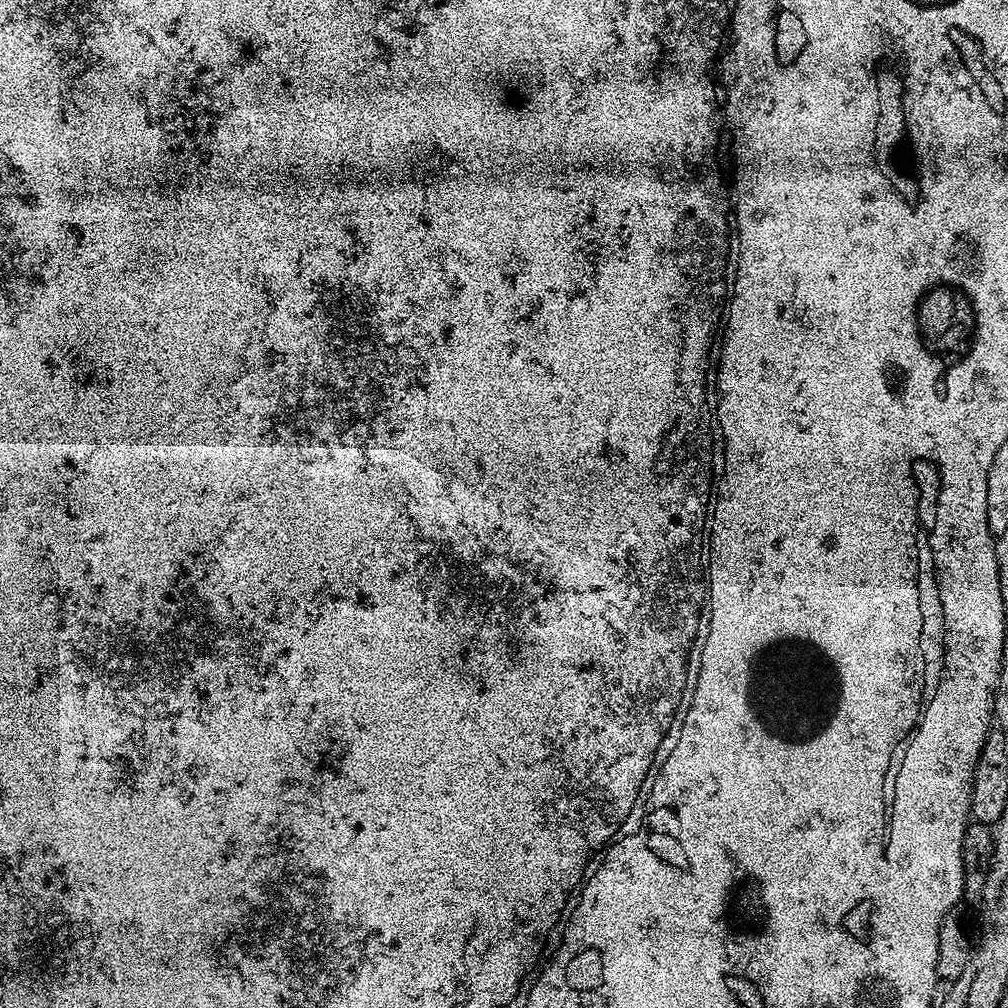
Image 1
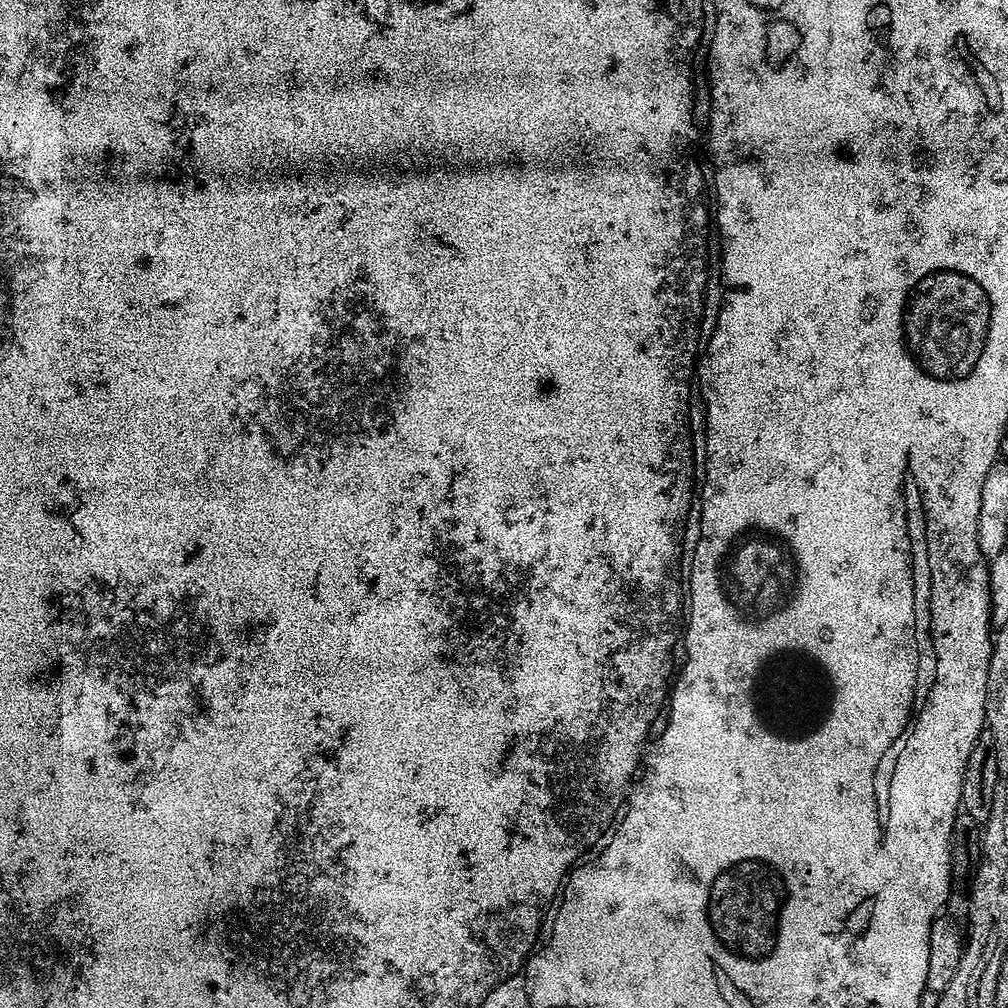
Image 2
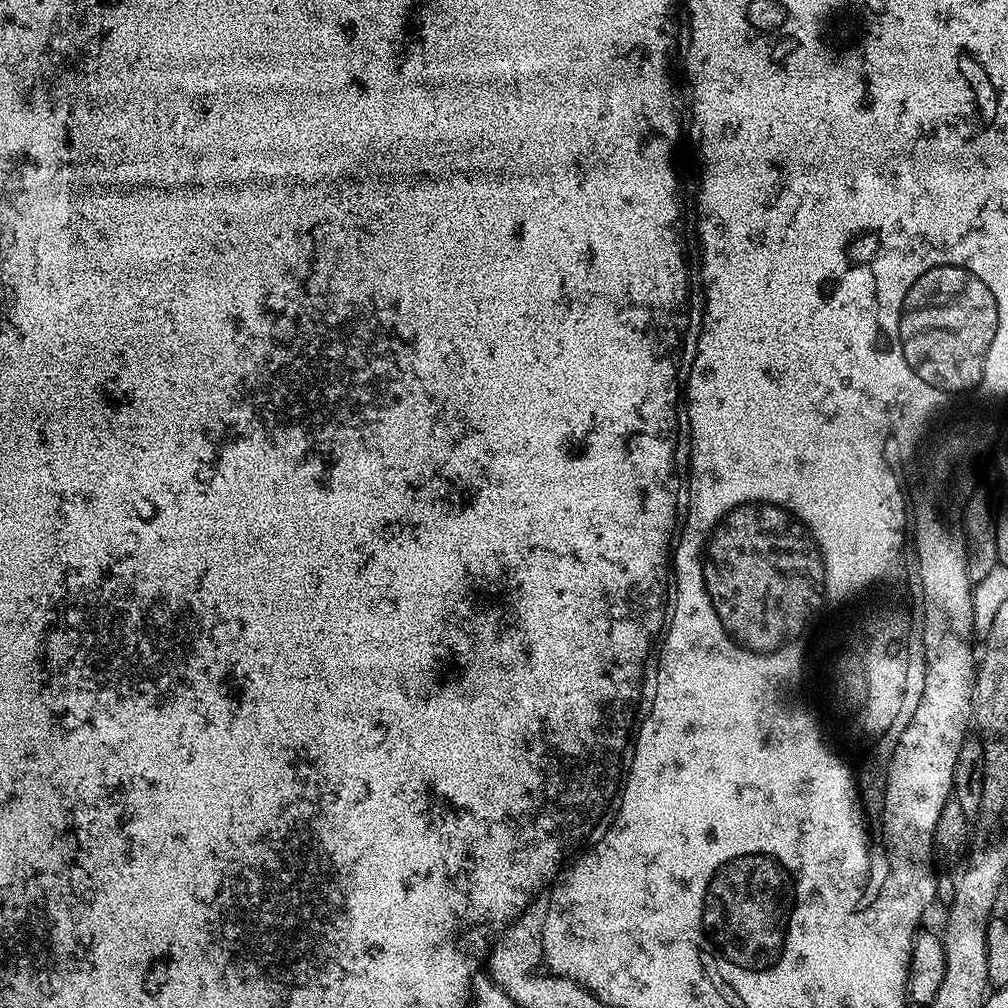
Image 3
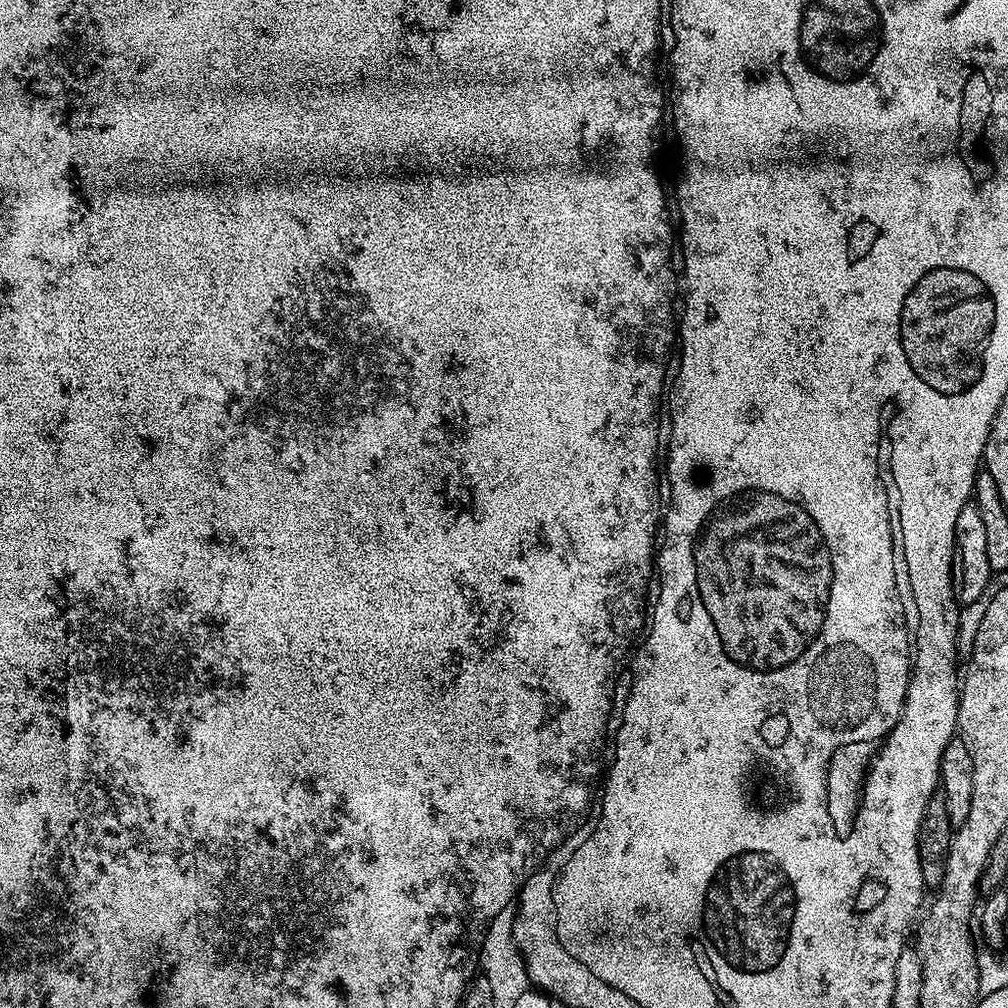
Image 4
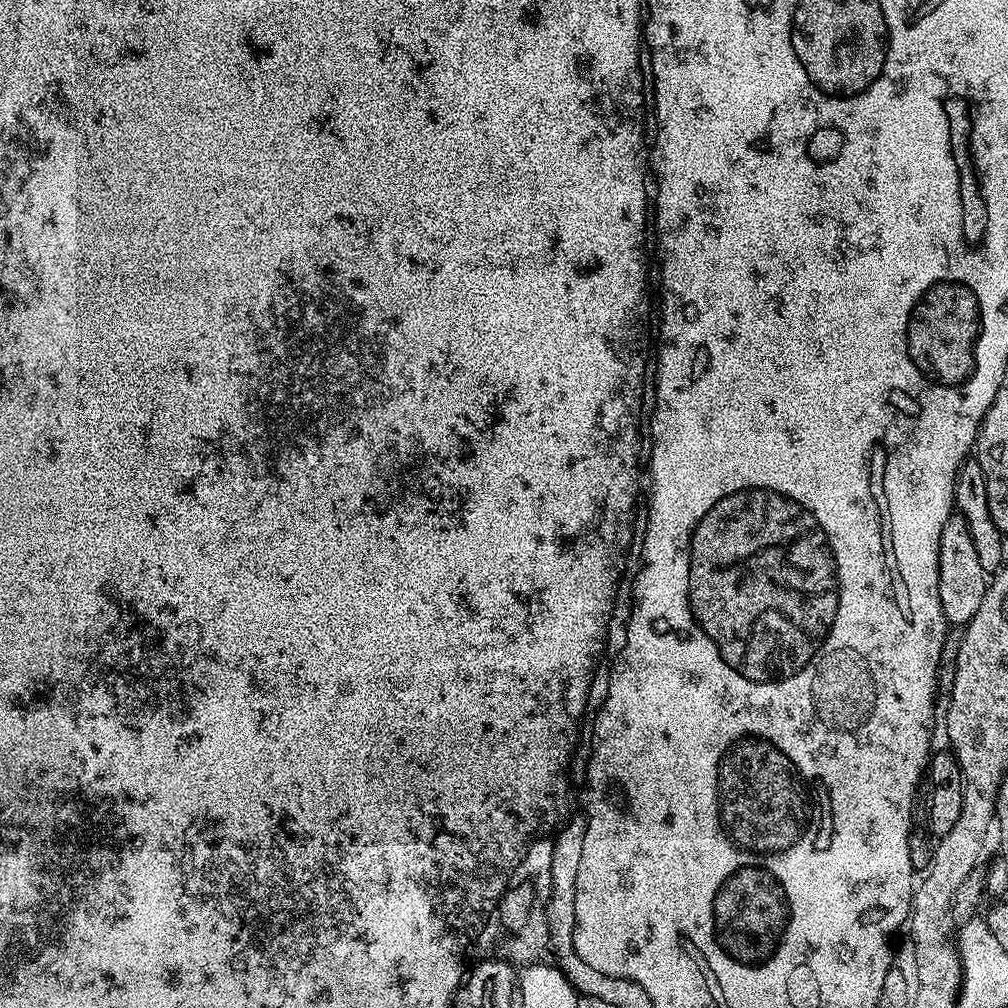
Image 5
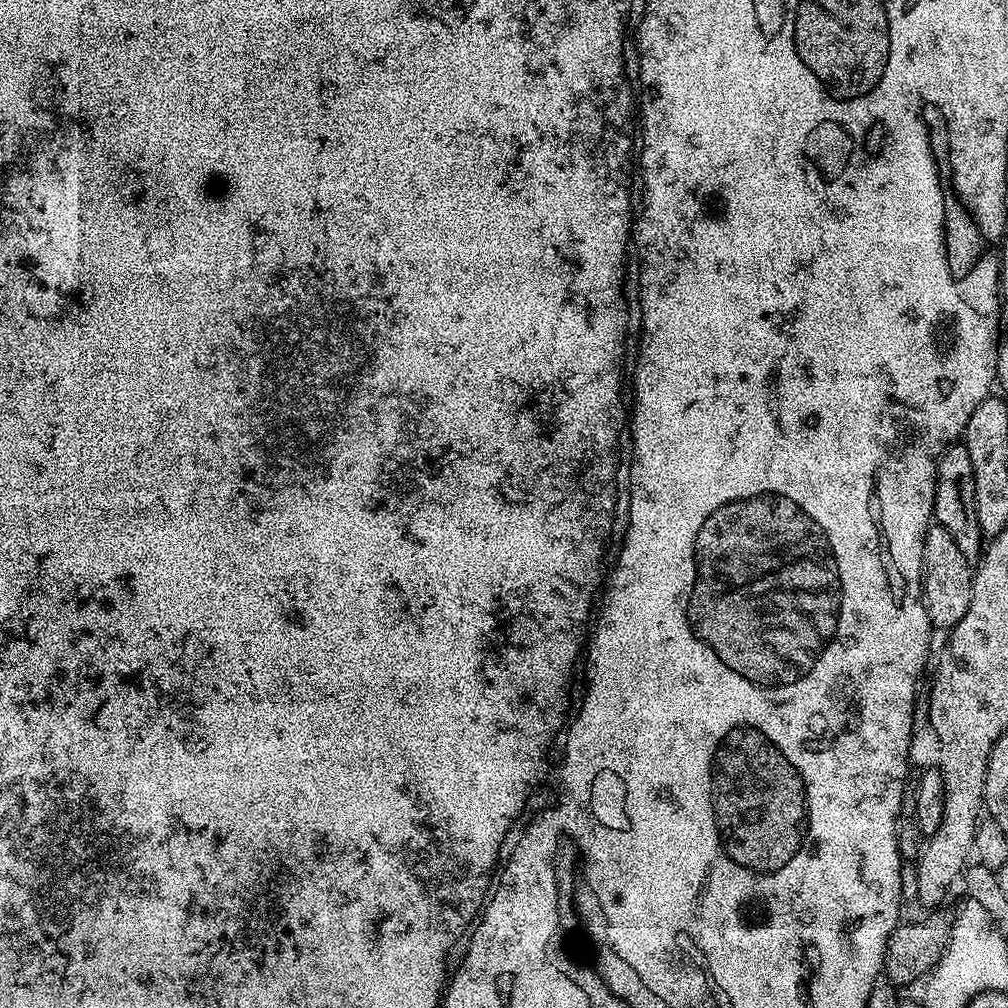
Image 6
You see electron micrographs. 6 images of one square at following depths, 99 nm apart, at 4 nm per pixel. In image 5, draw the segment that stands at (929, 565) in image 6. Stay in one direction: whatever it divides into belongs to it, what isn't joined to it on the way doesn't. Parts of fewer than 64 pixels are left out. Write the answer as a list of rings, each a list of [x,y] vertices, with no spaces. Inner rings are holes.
[[[959,514],[946,518],[946,526],[942,526],[942,542],[938,542],[938,598],[949,625],[963,626],[972,621],[974,614],[978,614],[978,606],[982,606],[982,598],[986,598],[989,583],[989,573],[984,572],[982,562],[978,562],[966,518]]]

